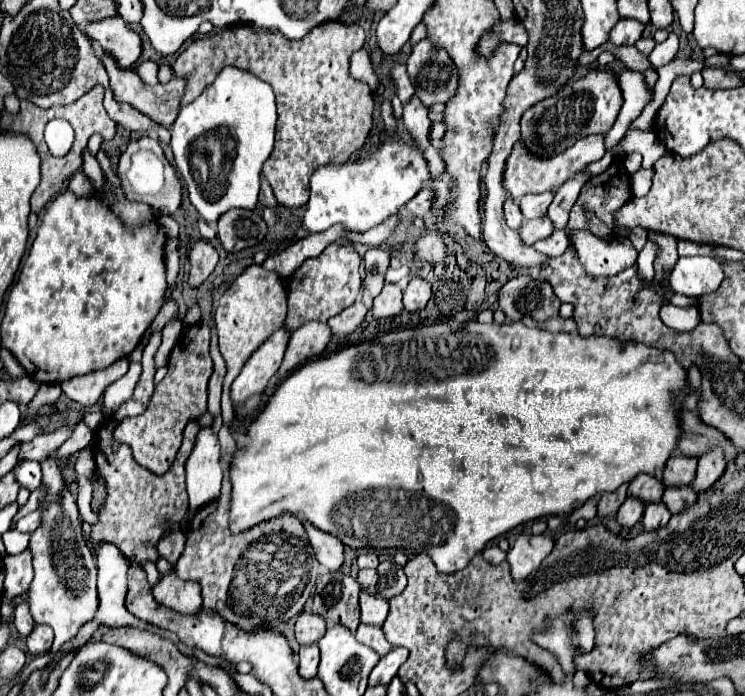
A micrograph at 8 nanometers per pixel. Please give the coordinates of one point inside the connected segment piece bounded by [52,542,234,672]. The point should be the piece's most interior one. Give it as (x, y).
(112, 567)

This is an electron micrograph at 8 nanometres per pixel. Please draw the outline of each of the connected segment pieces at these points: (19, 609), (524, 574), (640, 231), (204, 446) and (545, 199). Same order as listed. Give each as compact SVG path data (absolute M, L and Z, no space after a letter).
M26 602L16 606L16 610L14 610L14 626L16 626L16 630L18 630L18 634L22 638L26 638L30 634L30 630L36 626L34 618L30 618L30 608L26 606Z
M518 536L506 556L514 582L526 580L550 554L552 546L554 542L548 536Z
M636 227L630 232L628 239L632 242L636 250L640 252L647 243L648 231L641 227Z
M208 426L198 432L194 450L186 460L186 488L190 496L190 512L196 512L208 502L214 502L220 494L220 484L220 444L218 436L214 436Z
M552 192L526 194L518 204L520 204L520 210L522 210L524 218L532 220L532 218L542 218L542 216L546 216L546 210L548 210L552 198L554 198Z

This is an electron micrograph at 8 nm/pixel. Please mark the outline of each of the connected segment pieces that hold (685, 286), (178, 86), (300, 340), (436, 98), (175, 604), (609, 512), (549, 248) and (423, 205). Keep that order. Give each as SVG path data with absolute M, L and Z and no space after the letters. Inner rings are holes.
M684 256L670 274L670 288L684 296L704 296L720 288L724 278L718 260L708 256Z
M92 46L94 52L98 56L102 56L102 64L106 66L108 70L108 76L110 76L110 88L114 92L114 98L120 100L120 102L128 102L132 104L134 108L138 108L142 114L146 114L150 120L158 122L160 126L166 126L170 128L174 118L178 116L180 112L180 100L184 96L184 88L186 88L186 80L184 78L178 78L174 76L168 84L158 84L158 86L148 86L142 82L142 78L138 78L138 72L136 68L130 68L130 70L122 70L122 66L118 66L117 62L109 55L104 53L102 55L102 50L98 50L98 46ZM166 106L166 108L162 108Z
M308 322L296 332L292 332L284 354L284 362L276 374L278 380L290 376L296 368L310 362L312 358L318 358L324 352L326 344L330 342L330 336L332 334L328 324L322 324L322 322Z
M428 38L420 40L406 62L408 76L416 88L416 96L432 106L436 102L448 102L458 84L458 72L446 50L434 48Z
M176 570L160 574L158 586L152 588L152 594L160 604L170 606L172 610L178 610L182 614L194 614L202 608L202 594L198 582L182 582Z
M626 484L620 486L618 490L610 492L610 494L602 494L600 502L598 502L598 516L606 518L606 516L616 516L618 508L622 506L622 502L626 500Z
M554 230L554 234L550 234L550 238L544 238L544 240L538 240L534 244L534 250L546 254L546 256L560 256L562 252L566 252L568 248L568 238L566 238L566 232L564 230Z
M422 188L410 202L406 202L406 210L408 214L412 214L414 218L424 218L424 214L430 210L430 204L432 204L432 198L434 198L434 192L430 188Z

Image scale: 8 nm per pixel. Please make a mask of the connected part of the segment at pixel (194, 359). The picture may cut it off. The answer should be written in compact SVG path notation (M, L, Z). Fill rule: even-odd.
M196 322L184 328L182 334L184 336L180 336L172 348L168 372L162 382L156 384L146 412L134 418L124 418L114 430L114 440L128 444L134 452L134 460L154 474L164 474L170 468L182 444L184 426L206 412L208 380L212 376L212 358L208 354L210 328L206 322Z

